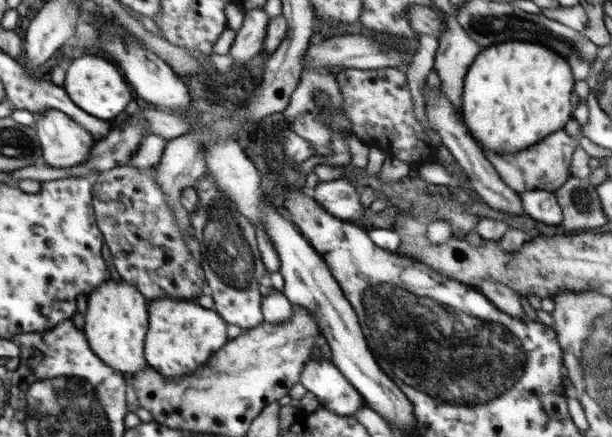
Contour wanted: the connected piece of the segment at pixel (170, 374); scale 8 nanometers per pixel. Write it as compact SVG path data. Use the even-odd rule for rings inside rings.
M154 299L148 302L148 330L145 336L144 354L147 364L166 378L181 377L193 373L228 341L228 323L215 311L192 300Z

